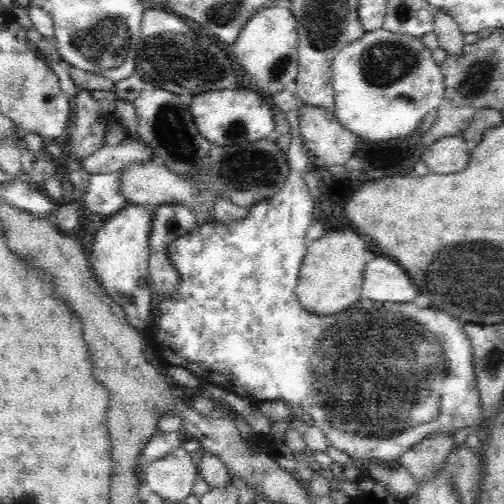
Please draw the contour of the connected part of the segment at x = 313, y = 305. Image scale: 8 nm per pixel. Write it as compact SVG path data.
M326 228L320 238L308 244L302 260L296 284L296 298L300 300L302 308L320 316L328 316L356 304L362 298L364 268L372 256L374 254L368 250L362 234L354 232L354 228Z

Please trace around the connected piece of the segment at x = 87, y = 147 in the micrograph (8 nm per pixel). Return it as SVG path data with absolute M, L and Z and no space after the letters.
M80 90L76 94L76 122L72 124L72 148L78 162L86 162L100 148L108 146L108 118L102 114L100 104L90 92Z

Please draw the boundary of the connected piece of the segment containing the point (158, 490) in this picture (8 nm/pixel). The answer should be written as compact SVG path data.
M182 446L144 468L146 492L158 494L170 502L186 502L186 498L192 496L196 478L198 476L190 452L186 452Z

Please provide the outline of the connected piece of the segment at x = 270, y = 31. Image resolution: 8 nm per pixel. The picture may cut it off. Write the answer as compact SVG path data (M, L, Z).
M282 2L276 8L262 8L258 10L240 30L236 42L232 44L232 48L228 48L230 56L234 58L234 64L238 64L240 70L240 80L250 84L250 88L256 90L266 90L270 96L278 96L282 92L292 92L294 98L298 98L296 92L296 80L298 80L298 72L300 72L300 56L298 56L298 24L296 18L290 12L288 2Z

